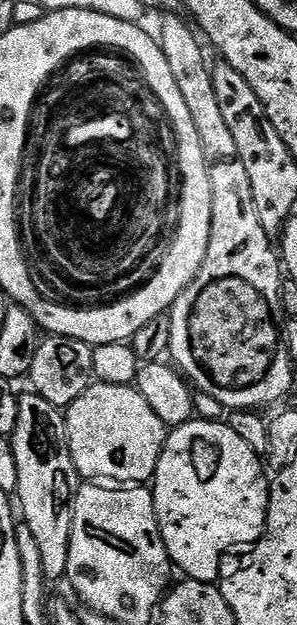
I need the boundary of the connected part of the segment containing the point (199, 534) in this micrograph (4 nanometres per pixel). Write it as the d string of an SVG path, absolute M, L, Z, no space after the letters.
M193 418L180 428L173 428L164 441L164 449L158 458L156 474L150 487L160 533L166 542L168 558L177 569L184 571L189 580L203 584L216 584L221 579L220 559L224 552L239 544L255 545L268 525L268 494L270 480L264 477L261 457L238 434L231 423L219 424L216 420Z

